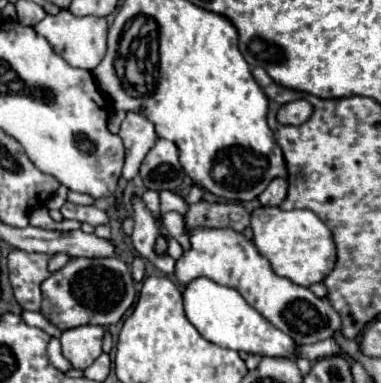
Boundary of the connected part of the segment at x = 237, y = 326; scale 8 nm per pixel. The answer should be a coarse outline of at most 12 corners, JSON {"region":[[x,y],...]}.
{"region":[[208,278],[184,290],[184,310],[210,342],[270,358],[298,344],[232,288]]}

